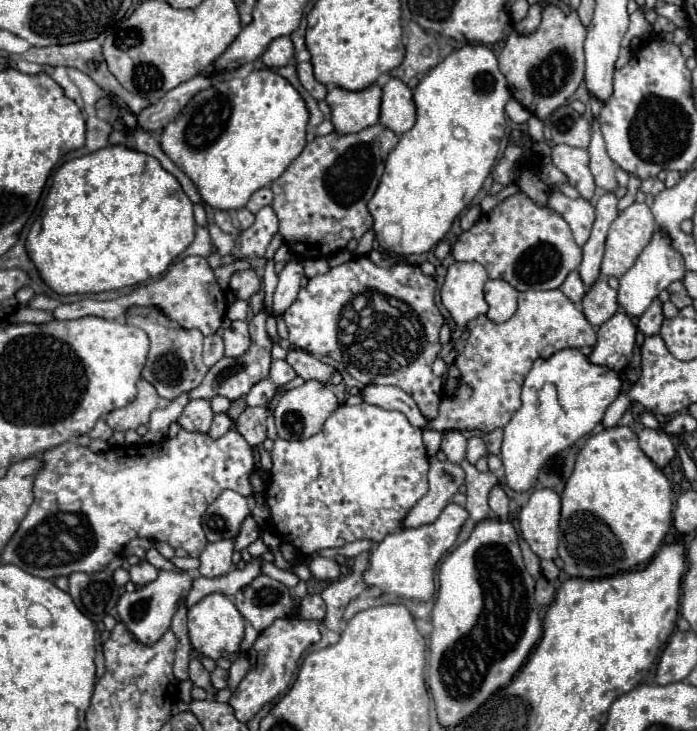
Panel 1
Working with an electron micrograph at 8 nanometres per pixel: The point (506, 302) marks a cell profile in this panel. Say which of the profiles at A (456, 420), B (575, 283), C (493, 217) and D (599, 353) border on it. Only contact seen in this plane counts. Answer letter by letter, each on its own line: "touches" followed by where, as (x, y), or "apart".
A: touches (508, 318)
B: apart
C: touches (505, 282)
D: apart

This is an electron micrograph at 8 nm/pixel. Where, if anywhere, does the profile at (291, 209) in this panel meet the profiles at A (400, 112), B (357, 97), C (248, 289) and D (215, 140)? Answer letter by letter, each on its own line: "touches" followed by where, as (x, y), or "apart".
A: touches (388, 128)
B: touches (355, 132)
C: apart
D: touches (290, 164)

